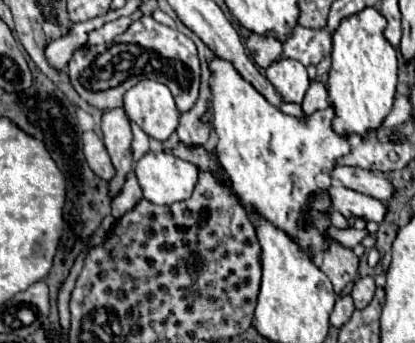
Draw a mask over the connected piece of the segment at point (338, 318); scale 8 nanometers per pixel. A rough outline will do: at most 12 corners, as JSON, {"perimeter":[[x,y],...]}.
{"perimeter":[[339,295],[331,313],[333,327],[345,325],[353,311],[351,295]]}

